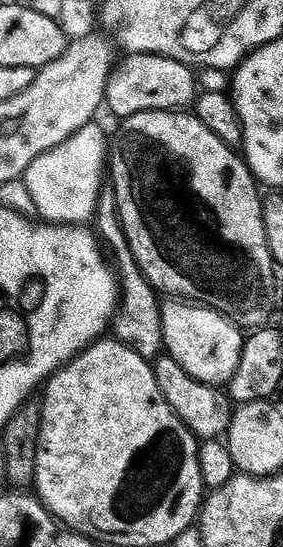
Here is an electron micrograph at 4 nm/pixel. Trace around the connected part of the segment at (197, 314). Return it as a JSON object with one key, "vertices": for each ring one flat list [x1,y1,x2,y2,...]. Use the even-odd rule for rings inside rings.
{"vertices":[[168,301,160,308,160,321,167,354,172,355,190,377,213,385,227,384,238,367,245,341,233,320,213,307,191,301]]}

